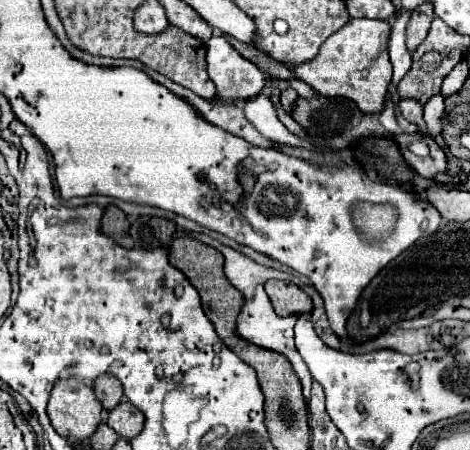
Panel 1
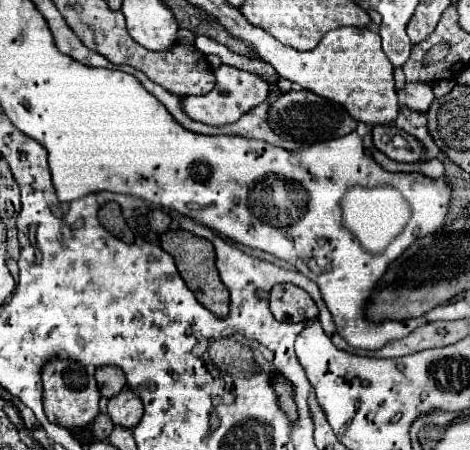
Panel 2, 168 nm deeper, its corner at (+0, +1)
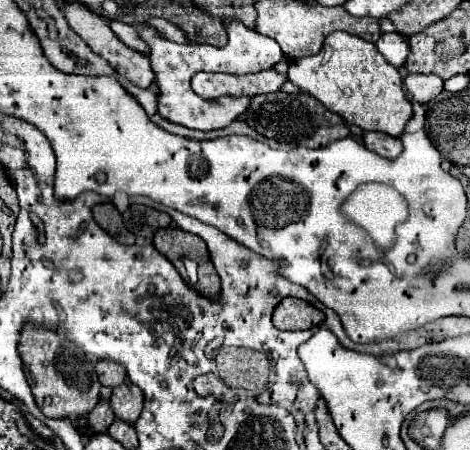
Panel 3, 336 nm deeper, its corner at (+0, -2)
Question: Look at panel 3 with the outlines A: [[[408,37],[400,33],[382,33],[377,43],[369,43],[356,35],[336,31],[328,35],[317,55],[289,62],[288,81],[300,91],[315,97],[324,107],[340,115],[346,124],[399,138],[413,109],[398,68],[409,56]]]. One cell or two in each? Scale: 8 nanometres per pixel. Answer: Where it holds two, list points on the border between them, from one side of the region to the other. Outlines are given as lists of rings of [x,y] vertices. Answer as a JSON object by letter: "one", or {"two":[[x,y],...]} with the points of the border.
{"A":{"two":[[374,43],[378,52],[397,68]]}}

